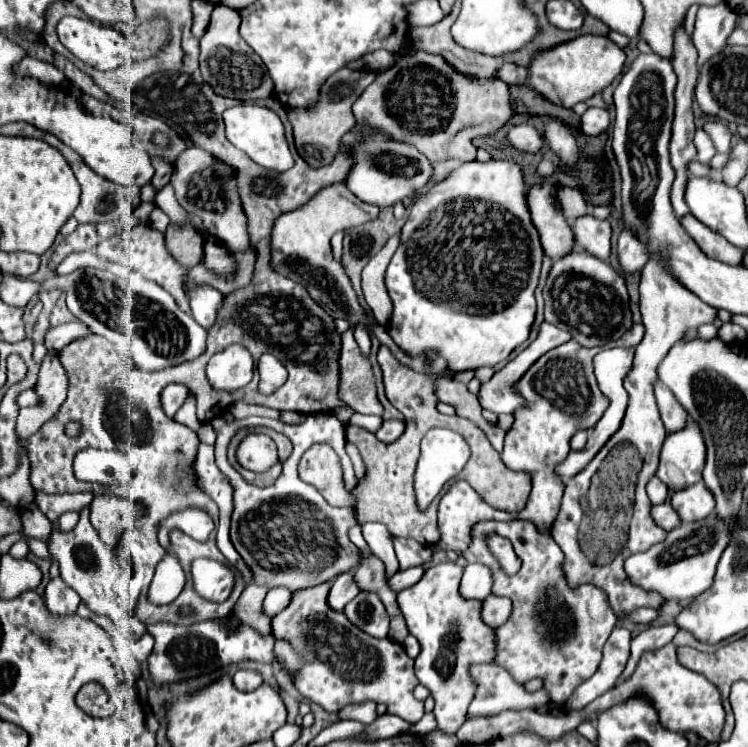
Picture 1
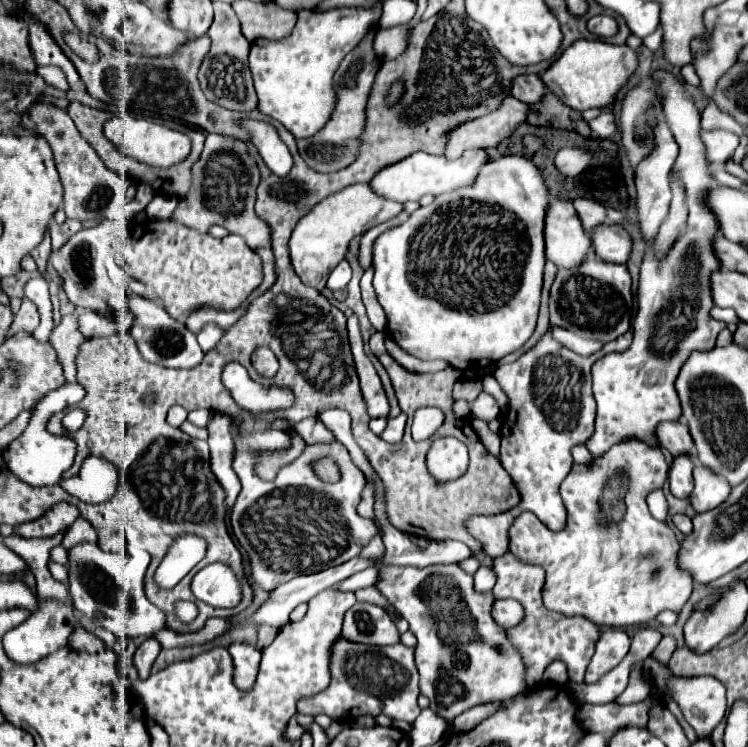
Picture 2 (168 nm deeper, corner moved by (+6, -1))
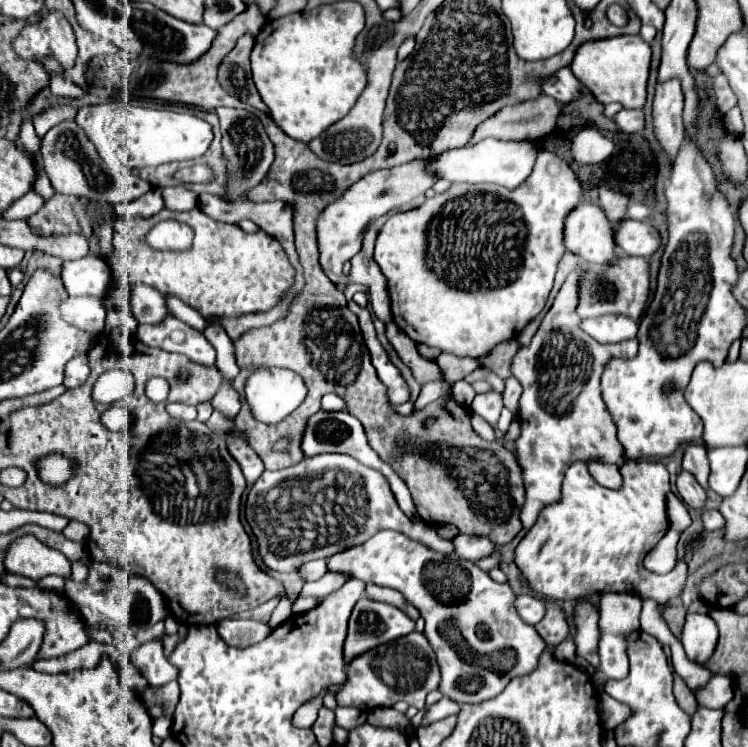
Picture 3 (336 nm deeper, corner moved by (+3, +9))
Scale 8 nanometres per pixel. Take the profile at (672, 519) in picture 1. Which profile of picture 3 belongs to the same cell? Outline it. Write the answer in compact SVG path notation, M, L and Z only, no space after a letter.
M703 510L701 520L703 520L705 530L721 530L723 526L723 516L717 510Z

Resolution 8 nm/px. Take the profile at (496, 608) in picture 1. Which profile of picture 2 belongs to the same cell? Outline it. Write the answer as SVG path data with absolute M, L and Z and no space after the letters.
M496 600L492 608L492 618L502 628L514 628L524 620L524 608L516 600Z

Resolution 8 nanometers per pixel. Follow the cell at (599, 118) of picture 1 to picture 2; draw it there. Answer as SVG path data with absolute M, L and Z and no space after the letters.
M604 112L598 118L594 118L590 122L590 128L592 128L592 138L610 138L612 134L618 132L612 112Z

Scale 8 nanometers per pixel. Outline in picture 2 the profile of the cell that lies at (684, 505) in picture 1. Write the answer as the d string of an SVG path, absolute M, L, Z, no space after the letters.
M696 464L694 472L694 492L690 496L692 506L696 508L696 512L708 512L712 508L718 508L728 498L732 486L728 484L728 480L716 476L716 472L704 468L702 464Z

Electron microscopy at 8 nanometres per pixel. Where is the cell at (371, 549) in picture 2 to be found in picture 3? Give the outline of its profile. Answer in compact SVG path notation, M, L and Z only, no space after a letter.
M381 530L379 534L375 534L375 538L369 538L365 544L353 546L327 558L327 566L329 570L345 572L351 578L359 578L363 582L395 588L405 596L409 604L413 604L421 612L421 618L425 620L423 634L429 640L441 670L439 692L457 704L479 704L487 698L497 696L513 678L533 672L541 652L545 650L543 640L539 638L535 628L525 624L517 616L513 608L515 592L509 584L499 584L491 580L489 574L479 570L475 562L467 562L455 556L451 558L441 552L429 550L427 546L395 530Z

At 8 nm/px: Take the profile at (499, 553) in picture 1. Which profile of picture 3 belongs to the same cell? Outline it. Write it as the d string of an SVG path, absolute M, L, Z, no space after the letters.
M657 460L628 461L619 467L623 478L621 490L611 490L597 484L587 472L585 462L575 462L565 472L563 480L563 498L557 504L545 506L539 512L535 526L523 536L515 548L515 564L529 580L531 588L539 594L545 594L555 600L579 600L593 598L607 592L635 594L641 600L655 600L659 606L665 606L669 600L683 594L687 582L687 562L679 560L675 570L665 576L651 574L643 570L643 556L665 536L669 522L665 514L665 494L669 492L669 472L665 464Z

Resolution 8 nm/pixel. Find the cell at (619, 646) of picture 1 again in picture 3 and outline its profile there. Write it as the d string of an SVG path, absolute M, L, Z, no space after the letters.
M605 594L601 596L601 614L599 614L599 666L593 672L593 682L597 688L605 688L607 680L623 680L629 672L627 660L627 636L633 630L639 630L639 612L641 602L635 594Z

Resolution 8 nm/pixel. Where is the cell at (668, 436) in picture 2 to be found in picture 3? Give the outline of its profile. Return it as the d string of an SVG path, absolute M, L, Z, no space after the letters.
M689 444L683 454L683 470L691 472L697 482L707 488L707 474L709 474L709 462L707 462L707 448L701 448L699 444Z

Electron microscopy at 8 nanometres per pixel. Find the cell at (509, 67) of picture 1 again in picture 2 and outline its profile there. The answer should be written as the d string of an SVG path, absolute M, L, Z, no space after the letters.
M524 74L524 76L516 78L514 88L512 88L512 96L518 100L524 100L526 104L540 102L546 92L548 92L546 84L536 74Z

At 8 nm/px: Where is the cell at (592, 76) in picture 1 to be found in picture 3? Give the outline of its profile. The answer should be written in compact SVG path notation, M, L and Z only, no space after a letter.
M615 36L581 44L569 68L595 98L601 98L597 102L619 102L623 108L643 108L647 94L645 86L649 76L649 62L651 48L641 36Z

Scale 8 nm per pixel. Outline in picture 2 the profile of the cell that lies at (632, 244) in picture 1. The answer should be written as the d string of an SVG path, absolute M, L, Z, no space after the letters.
M660 118L660 124L656 124L654 140L656 140L656 144L652 146L652 152L640 162L640 168L636 168L636 186L638 186L636 208L638 208L638 216L640 216L640 230L642 230L644 238L648 238L648 240L658 234L658 228L668 214L668 204L672 200L670 170L678 156L678 144L676 144L666 120L662 120L662 118Z

